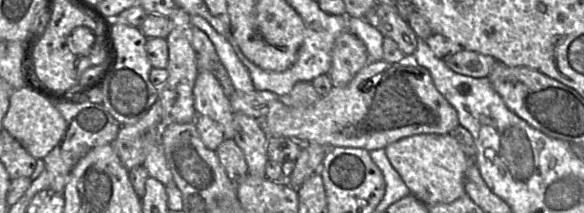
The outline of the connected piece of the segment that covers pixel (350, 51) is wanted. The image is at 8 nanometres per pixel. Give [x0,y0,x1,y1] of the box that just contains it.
[329,29,370,87]

